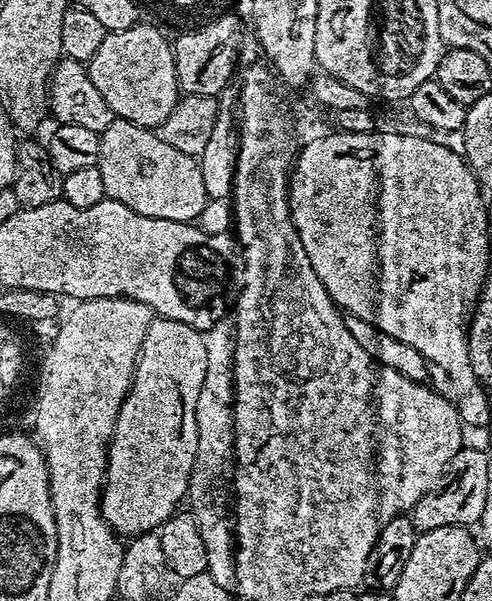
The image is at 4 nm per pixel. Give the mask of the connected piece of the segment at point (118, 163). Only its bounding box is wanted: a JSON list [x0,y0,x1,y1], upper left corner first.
[98,119,209,223]

